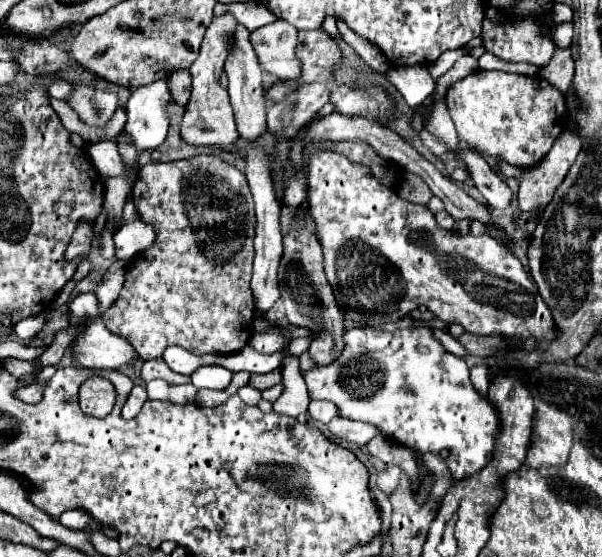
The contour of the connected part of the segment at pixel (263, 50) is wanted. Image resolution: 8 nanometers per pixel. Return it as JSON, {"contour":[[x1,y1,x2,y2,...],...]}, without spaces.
{"contour":[[275,21,251,33,251,43,263,69,283,81,299,81,301,65,295,53,297,29,287,21]]}

